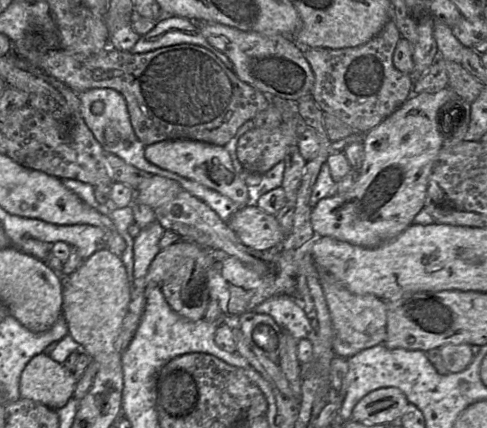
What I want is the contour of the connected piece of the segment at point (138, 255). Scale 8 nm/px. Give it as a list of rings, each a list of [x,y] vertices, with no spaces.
[[[156,220],[135,238],[134,242],[134,280],[146,276],[153,260],[161,251],[160,240],[165,232]]]

